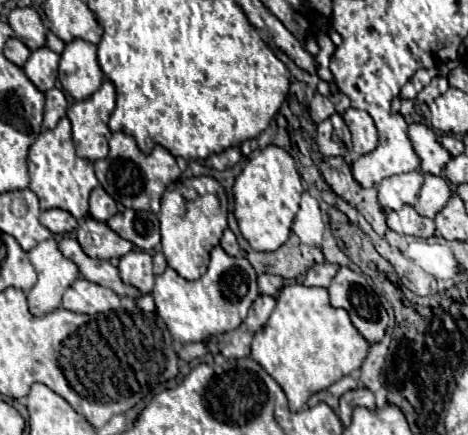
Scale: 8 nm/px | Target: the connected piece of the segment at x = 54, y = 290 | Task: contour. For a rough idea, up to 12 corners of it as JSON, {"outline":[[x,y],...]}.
{"outline":[[55,240],[29,252],[39,276],[27,294],[33,316],[61,306],[77,266]]}

